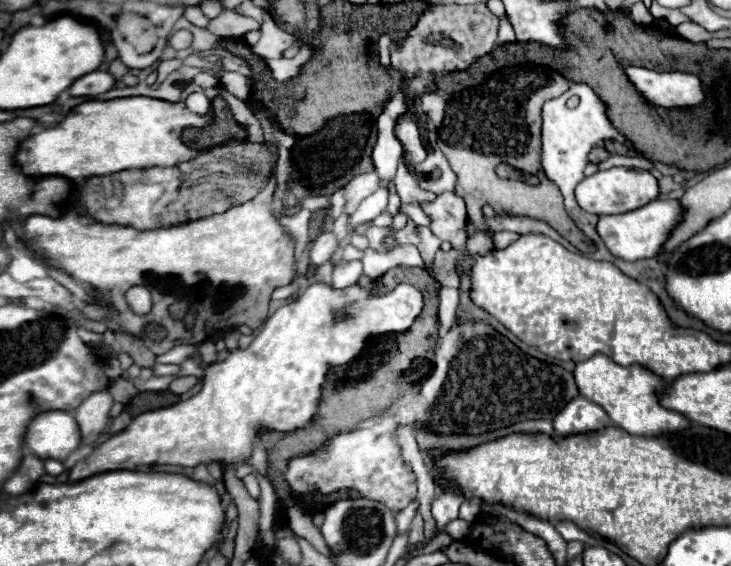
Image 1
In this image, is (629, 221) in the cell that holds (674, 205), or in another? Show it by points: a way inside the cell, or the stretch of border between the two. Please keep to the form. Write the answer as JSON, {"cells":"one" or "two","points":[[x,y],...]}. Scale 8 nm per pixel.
{"cells":"one","points":[[649,225]]}

